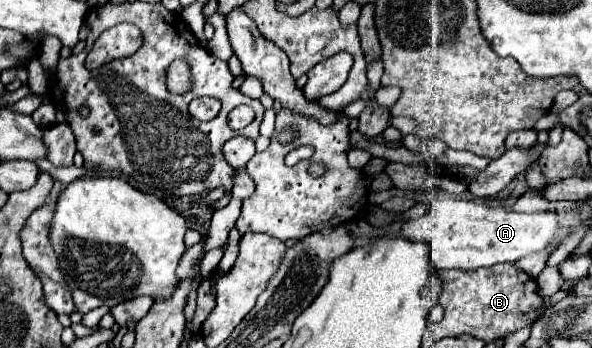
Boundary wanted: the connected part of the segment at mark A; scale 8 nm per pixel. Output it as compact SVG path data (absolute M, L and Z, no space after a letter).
M447 198L431 202L425 216L409 220L397 236L415 242L431 244L431 260L439 270L477 270L481 266L493 266L497 262L515 264L519 258L541 252L551 244L565 242L567 234L561 234L557 212L519 214L505 210L503 206L489 208L485 202L473 202L463 198Z

